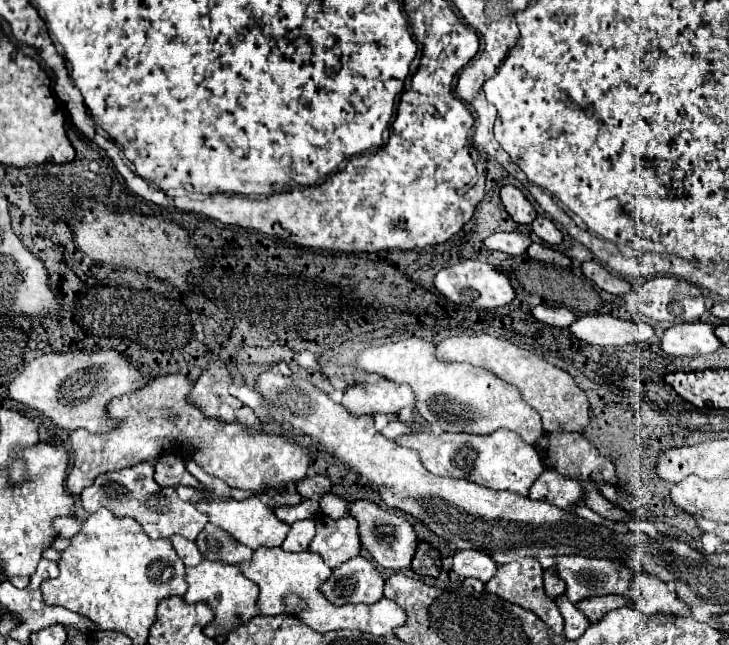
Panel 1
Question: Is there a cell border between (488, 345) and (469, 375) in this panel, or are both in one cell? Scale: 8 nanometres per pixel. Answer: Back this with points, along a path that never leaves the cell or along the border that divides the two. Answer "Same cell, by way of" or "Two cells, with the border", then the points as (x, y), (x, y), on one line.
Two cells, with the border (437, 347), (437, 357), (444, 362), (468, 363), (495, 372), (498, 378), (519, 388), (522, 398), (540, 413)

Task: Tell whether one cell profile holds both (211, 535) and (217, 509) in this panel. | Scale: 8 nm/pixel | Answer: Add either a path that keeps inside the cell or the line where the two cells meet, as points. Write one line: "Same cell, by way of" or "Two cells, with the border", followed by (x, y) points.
Two cells, with the border (209, 523), (219, 526), (228, 534), (231, 534), (240, 544), (248, 546), (253, 551)

